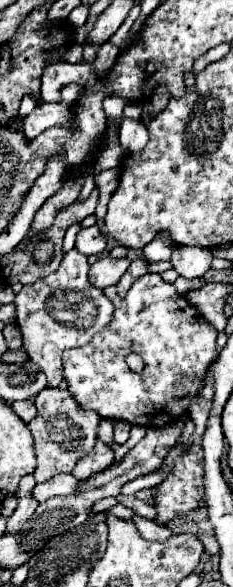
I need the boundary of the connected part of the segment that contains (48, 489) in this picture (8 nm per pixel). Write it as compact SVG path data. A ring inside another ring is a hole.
M56 474L52 480L34 486L32 496L38 502L44 502L44 500L56 496L56 494L68 496L68 494L74 494L74 492L78 492L78 480L72 474Z

